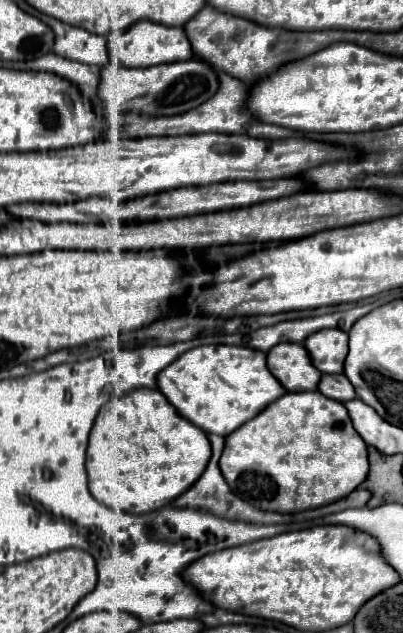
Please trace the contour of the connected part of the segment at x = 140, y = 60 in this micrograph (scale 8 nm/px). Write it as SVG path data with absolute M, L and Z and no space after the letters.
M139 21L129 31L125 31L119 37L109 37L109 53L113 59L117 59L125 67L151 67L161 63L173 63L173 61L185 61L193 57L193 49L189 47L189 39L185 39L183 27L165 27L159 23Z

